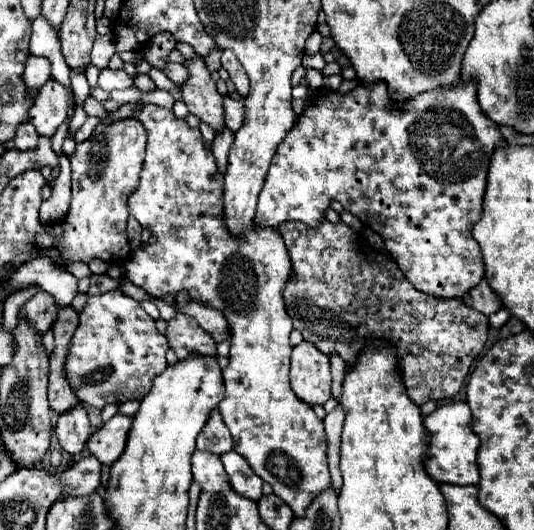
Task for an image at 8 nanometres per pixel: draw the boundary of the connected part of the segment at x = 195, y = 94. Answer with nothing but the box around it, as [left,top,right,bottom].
[176,55,224,131]

